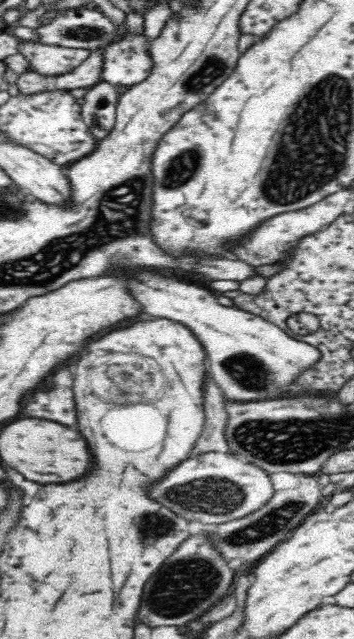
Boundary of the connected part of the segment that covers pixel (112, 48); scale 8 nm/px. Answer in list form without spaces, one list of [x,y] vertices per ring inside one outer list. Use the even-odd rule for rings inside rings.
[[[128,33],[123,39],[105,47],[102,54],[101,79],[111,85],[140,83],[153,68],[148,55],[149,39],[143,34]]]

